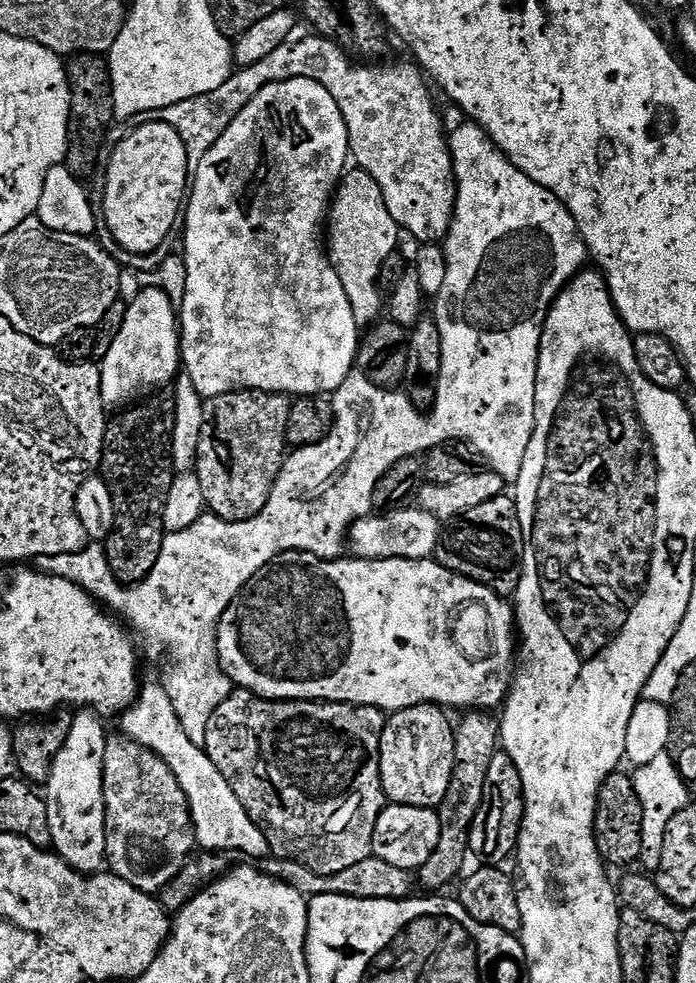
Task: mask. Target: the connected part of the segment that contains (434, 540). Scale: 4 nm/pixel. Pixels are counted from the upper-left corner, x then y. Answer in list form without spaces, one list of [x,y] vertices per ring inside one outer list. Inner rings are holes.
[[[400,506],[388,510],[385,516],[369,514],[363,520],[356,521],[350,529],[350,552],[353,557],[362,560],[427,560],[437,555],[442,544],[442,521],[437,516],[425,512],[419,506]]]

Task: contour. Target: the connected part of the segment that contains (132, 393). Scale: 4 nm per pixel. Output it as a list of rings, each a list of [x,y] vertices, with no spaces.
[[[148,286],[145,289],[145,292],[138,293],[127,305],[125,318],[118,328],[120,333],[115,334],[112,338],[112,346],[100,364],[104,402],[108,406],[112,406],[112,404],[128,406],[147,397],[149,395],[147,392],[151,388],[160,388],[163,384],[168,383],[171,385],[182,368],[182,324],[178,319],[177,305],[174,303],[173,297],[167,296],[160,288]]]

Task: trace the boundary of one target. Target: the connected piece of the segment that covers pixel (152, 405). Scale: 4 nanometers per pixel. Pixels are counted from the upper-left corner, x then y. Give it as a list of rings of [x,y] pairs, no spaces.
[[[171,399],[151,400],[144,402],[149,402],[149,404],[141,403],[139,406],[132,406],[121,411],[124,413],[117,420],[115,417],[109,423],[106,441],[106,464],[112,467],[110,487],[115,495],[115,502],[119,511],[122,513],[114,531],[107,537],[106,551],[108,560],[112,564],[112,571],[128,586],[139,584],[158,566],[158,558],[162,554],[162,546],[166,535],[164,515],[166,514],[167,498],[170,494],[171,484],[178,473],[175,460],[178,452],[174,447],[176,438],[175,403]]]

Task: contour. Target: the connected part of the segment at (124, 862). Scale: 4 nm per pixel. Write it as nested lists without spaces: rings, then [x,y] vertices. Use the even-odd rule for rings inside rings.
[[[109,739],[105,750],[110,864],[115,875],[124,877],[150,896],[164,898],[172,880],[200,844],[195,813],[165,760],[120,740]]]

